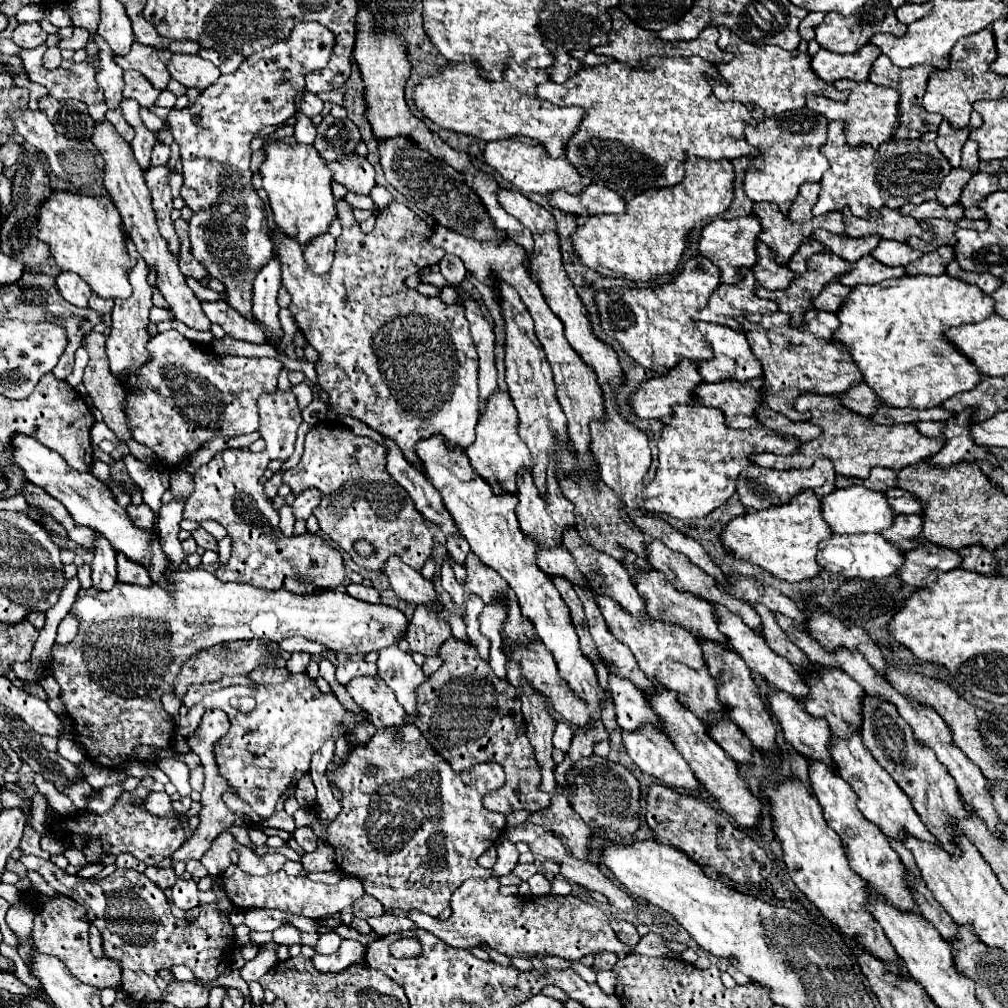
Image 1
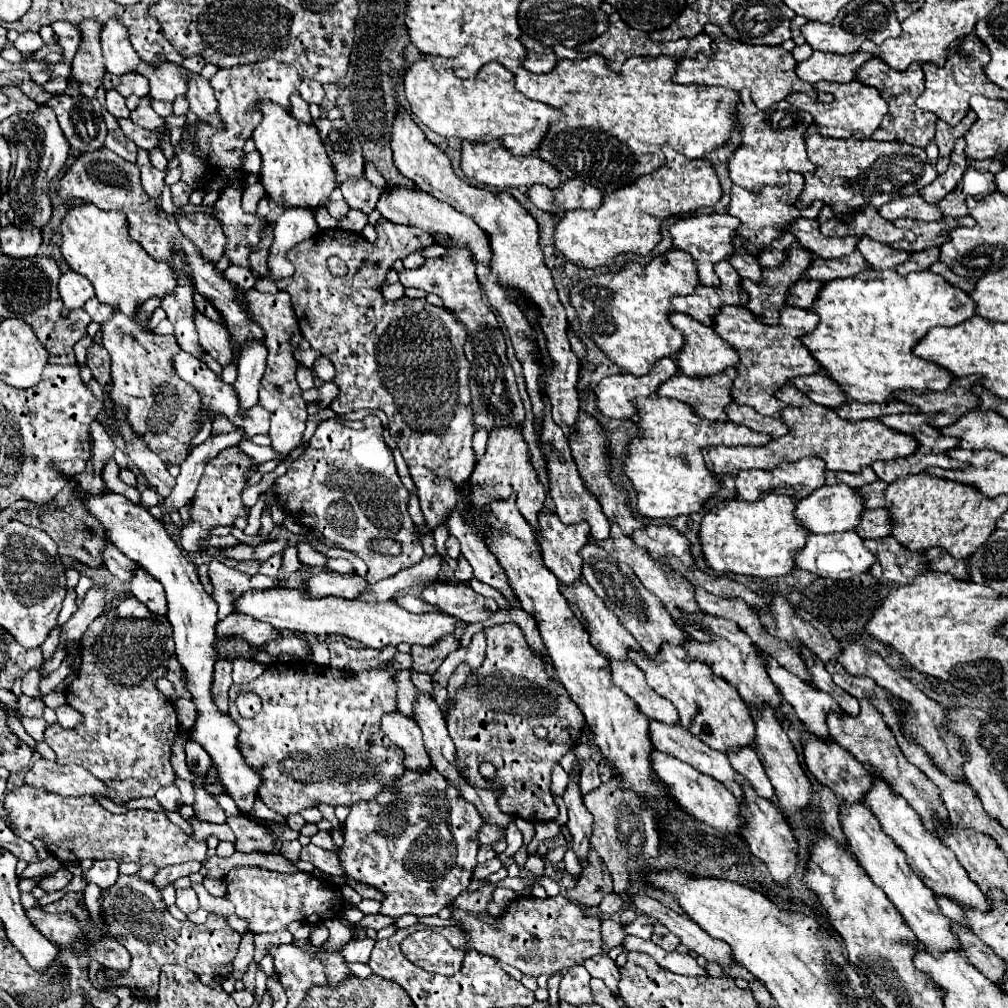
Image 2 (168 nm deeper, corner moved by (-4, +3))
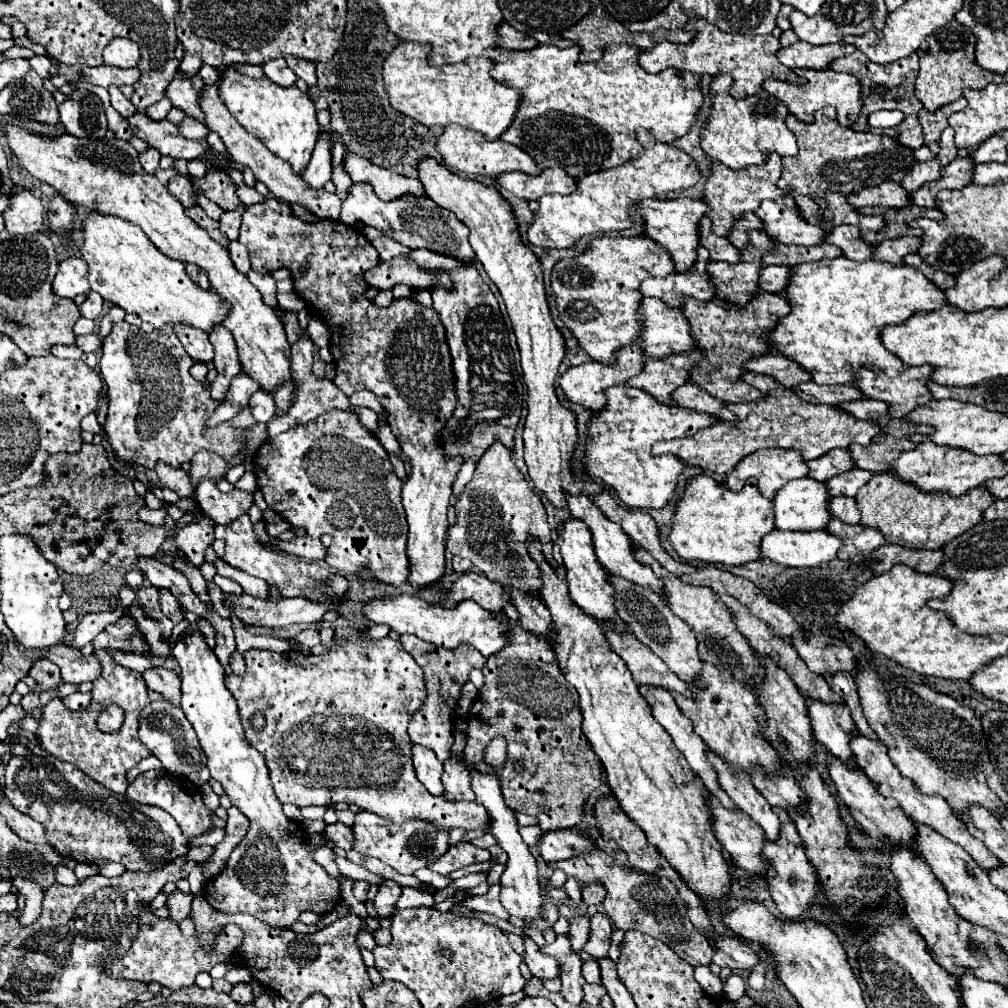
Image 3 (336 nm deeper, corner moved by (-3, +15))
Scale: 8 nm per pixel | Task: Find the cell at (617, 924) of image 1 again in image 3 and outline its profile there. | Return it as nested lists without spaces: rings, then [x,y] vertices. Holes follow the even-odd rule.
[[[602,912],[594,914],[590,920],[590,938],[588,944],[584,946],[584,950],[594,956],[594,958],[602,958],[608,956],[608,946],[610,946],[610,934],[612,934],[612,926],[610,926],[610,918]]]

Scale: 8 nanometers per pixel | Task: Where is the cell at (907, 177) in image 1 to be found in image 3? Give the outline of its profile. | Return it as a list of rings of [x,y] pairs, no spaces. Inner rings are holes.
[[[821,110],[816,113],[814,124],[806,124],[796,116],[788,116],[786,124],[792,128],[800,152],[794,158],[784,158],[784,172],[778,180],[778,186],[794,188],[796,194],[808,196],[824,196],[826,192],[842,192],[854,194],[868,186],[880,186],[882,182],[894,180],[900,182],[908,168],[916,164],[914,150],[898,144],[890,136],[870,134],[870,132],[854,132],[850,126],[842,126],[824,114]]]

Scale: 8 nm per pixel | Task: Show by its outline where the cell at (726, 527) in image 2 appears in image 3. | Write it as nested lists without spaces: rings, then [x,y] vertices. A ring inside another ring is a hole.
[[[694,476],[678,500],[672,524],[670,542],[684,560],[742,566],[752,560],[760,560],[762,538],[776,530],[774,500],[760,494],[756,478],[750,478],[742,490],[732,492],[710,476]]]

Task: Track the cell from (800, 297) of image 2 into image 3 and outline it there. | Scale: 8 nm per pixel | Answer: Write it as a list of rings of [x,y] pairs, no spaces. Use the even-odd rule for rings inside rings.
[[[766,266],[764,272],[760,272],[760,288],[764,292],[780,294],[788,288],[792,278],[792,268],[788,266]]]

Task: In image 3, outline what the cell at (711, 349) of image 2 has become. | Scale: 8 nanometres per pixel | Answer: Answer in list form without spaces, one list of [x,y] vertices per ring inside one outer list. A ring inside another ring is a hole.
[[[644,298],[640,316],[644,316],[644,336],[638,344],[648,356],[664,360],[672,354],[698,350],[692,326],[680,308],[670,308],[658,298]]]

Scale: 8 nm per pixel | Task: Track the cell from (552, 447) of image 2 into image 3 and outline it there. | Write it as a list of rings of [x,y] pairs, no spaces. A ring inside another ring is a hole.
[[[566,494],[566,500],[568,500],[568,510],[572,514],[572,518],[580,518],[582,522],[588,524],[590,532],[592,532],[592,540],[594,540],[594,550],[596,550],[596,556],[598,556],[598,562],[612,574],[618,574],[618,576],[624,576],[626,580],[632,580],[640,586],[646,586],[646,588],[652,588],[654,592],[658,592],[662,596],[662,580],[652,572],[650,566],[642,566],[640,562],[634,560],[632,556],[632,544],[630,544],[630,538],[624,534],[624,530],[620,528],[620,524],[614,524],[610,522],[602,512],[600,508],[596,508],[596,504],[590,502],[588,496],[580,494],[580,496],[572,496],[572,494]]]

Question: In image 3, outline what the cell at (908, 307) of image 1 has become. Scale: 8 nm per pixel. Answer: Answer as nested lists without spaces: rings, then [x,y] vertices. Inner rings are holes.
[[[836,258],[794,266],[792,284],[788,284],[788,292],[780,296],[790,302],[792,312],[790,316],[784,316],[778,322],[776,330],[766,338],[776,346],[778,354],[784,354],[802,364],[812,374],[812,380],[816,384],[854,384],[858,380],[856,372],[860,368],[872,368],[872,372],[886,372],[888,376],[902,374],[906,364],[884,348],[880,336],[882,330],[886,326],[904,324],[916,312],[932,312],[950,304],[944,296],[944,290],[940,290],[916,268],[908,264],[892,266],[874,258],[864,262]]]

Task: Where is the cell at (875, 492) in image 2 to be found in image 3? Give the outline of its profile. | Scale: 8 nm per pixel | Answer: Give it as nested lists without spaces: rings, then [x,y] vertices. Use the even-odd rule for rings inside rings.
[[[852,468],[852,472],[844,472],[840,476],[834,476],[832,480],[828,480],[828,490],[832,492],[832,496],[856,496],[858,490],[872,478],[870,470],[862,470],[862,468]]]

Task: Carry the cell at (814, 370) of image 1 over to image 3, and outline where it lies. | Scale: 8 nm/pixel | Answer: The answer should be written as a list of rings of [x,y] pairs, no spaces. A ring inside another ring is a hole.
[[[760,292],[746,308],[740,308],[736,304],[728,304],[722,298],[714,298],[710,302],[684,298],[684,314],[688,316],[692,324],[692,334],[696,336],[696,342],[704,352],[700,368],[696,368],[696,380],[692,380],[692,384],[702,386],[706,392],[712,392],[712,396],[724,402],[756,402],[764,398],[760,390],[742,380],[742,374],[746,372],[744,364],[774,350],[770,348],[770,342],[764,340],[764,334],[770,334],[772,328],[776,328],[778,320],[790,314],[788,300],[780,294]]]

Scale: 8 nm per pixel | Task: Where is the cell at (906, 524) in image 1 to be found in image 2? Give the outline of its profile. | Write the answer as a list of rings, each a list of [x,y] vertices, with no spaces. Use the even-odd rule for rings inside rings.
[[[865,510],[861,524],[857,524],[855,528],[855,532],[861,538],[873,538],[873,540],[885,538],[889,530],[891,530],[891,520],[885,510]]]

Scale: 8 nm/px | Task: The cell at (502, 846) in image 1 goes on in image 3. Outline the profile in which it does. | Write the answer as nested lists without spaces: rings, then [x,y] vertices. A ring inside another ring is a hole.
[[[458,842],[456,846],[450,846],[448,852],[436,862],[432,864],[432,870],[438,874],[452,874],[460,868],[478,864],[478,862],[488,862],[490,860],[490,852],[472,846],[470,842]]]

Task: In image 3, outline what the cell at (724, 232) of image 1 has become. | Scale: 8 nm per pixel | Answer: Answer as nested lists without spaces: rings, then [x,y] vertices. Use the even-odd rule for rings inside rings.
[[[676,198],[676,200],[644,200],[640,202],[638,212],[646,222],[646,234],[660,242],[668,252],[672,252],[672,260],[676,264],[676,272],[686,272],[696,264],[696,248],[700,246],[700,218],[708,212],[708,204],[704,200]]]

